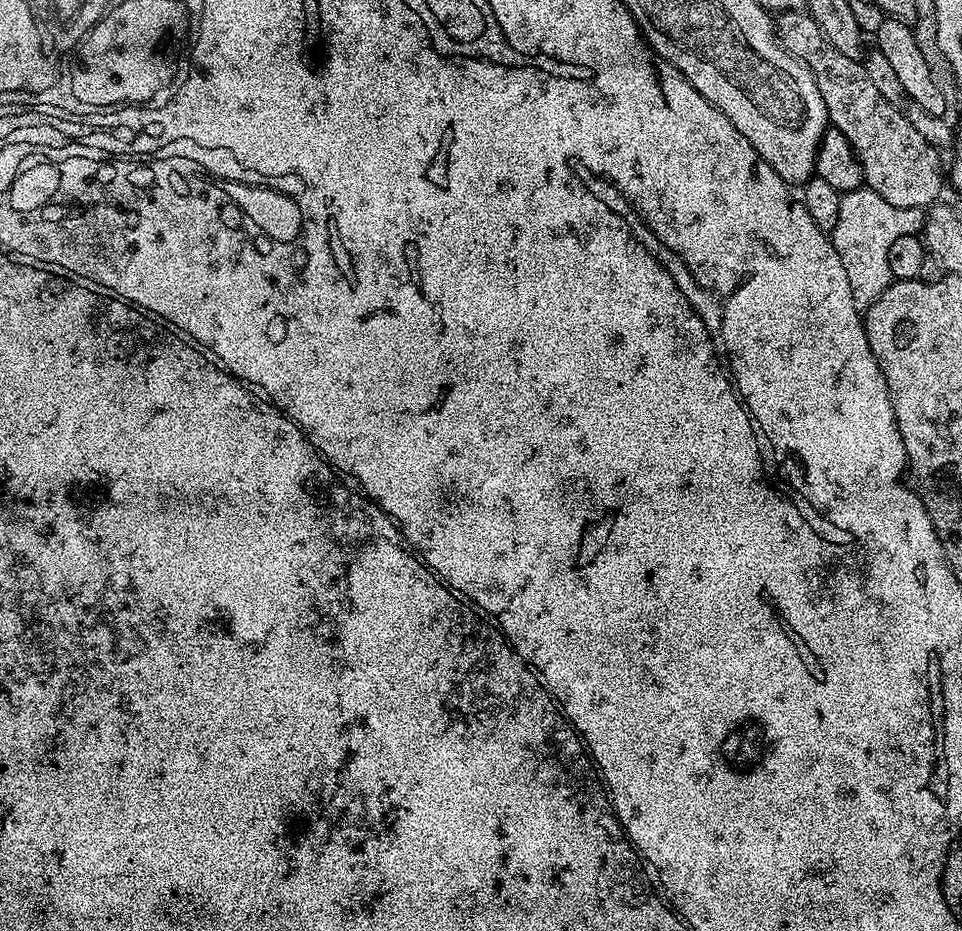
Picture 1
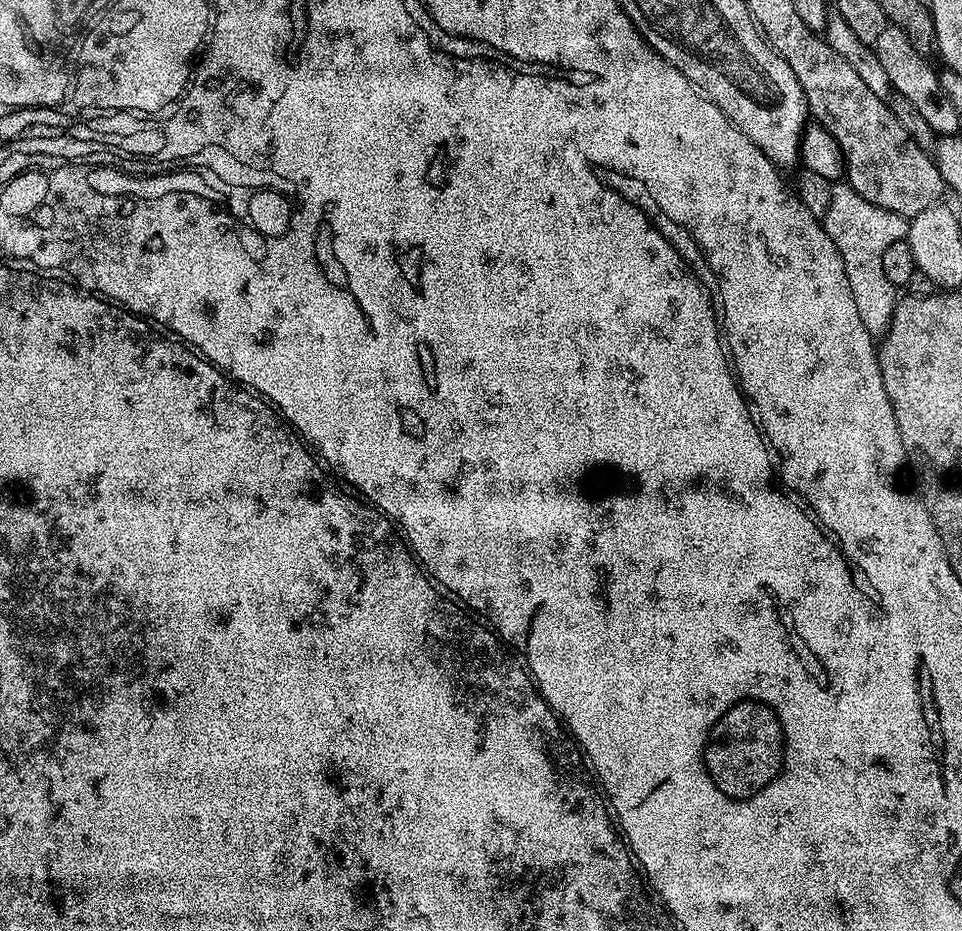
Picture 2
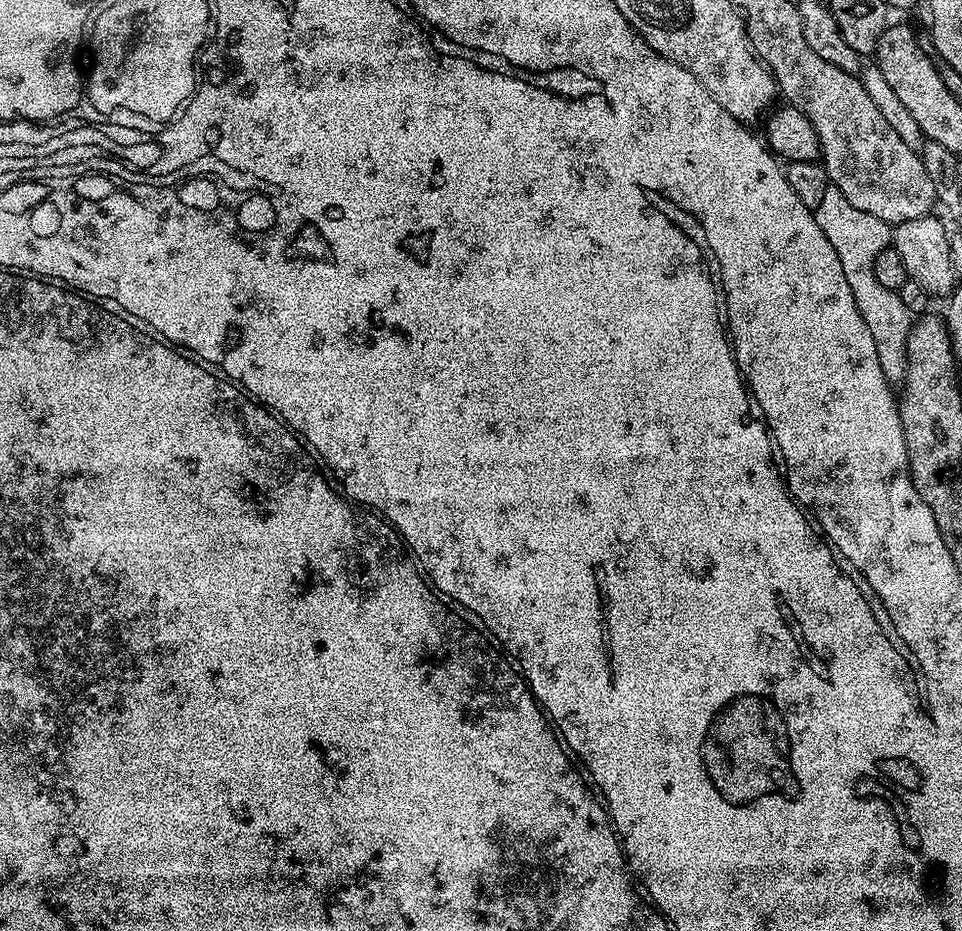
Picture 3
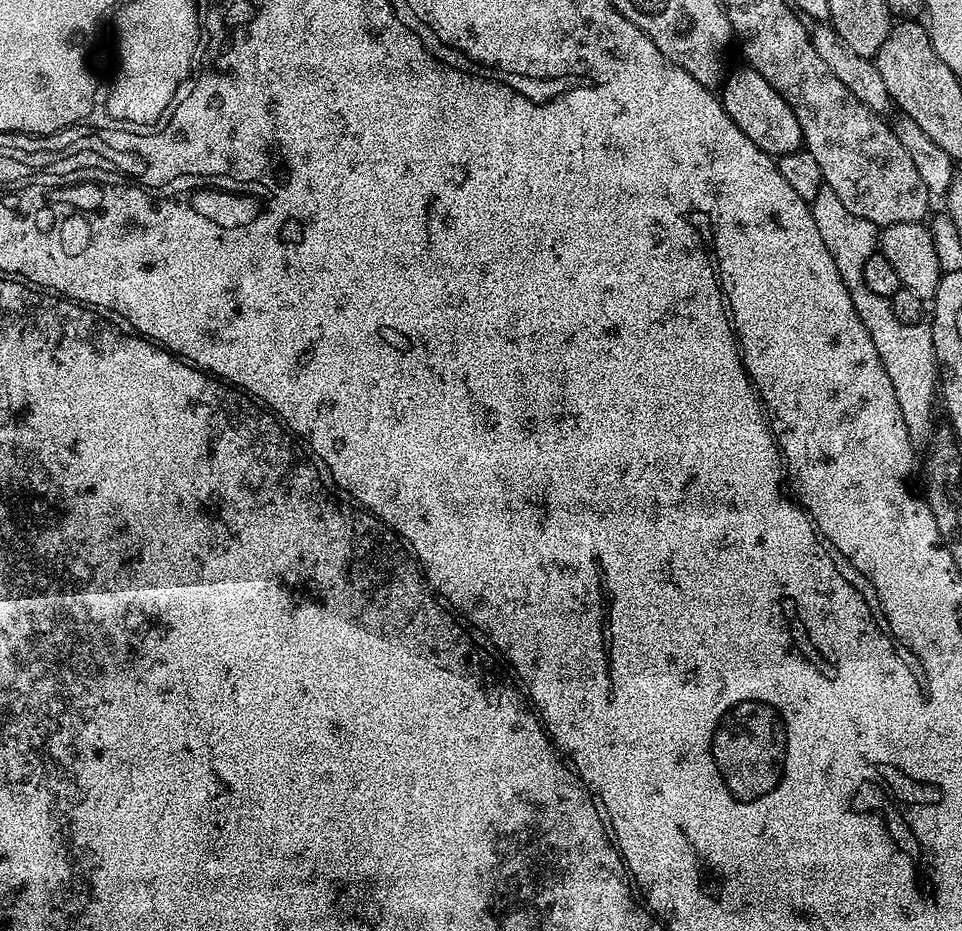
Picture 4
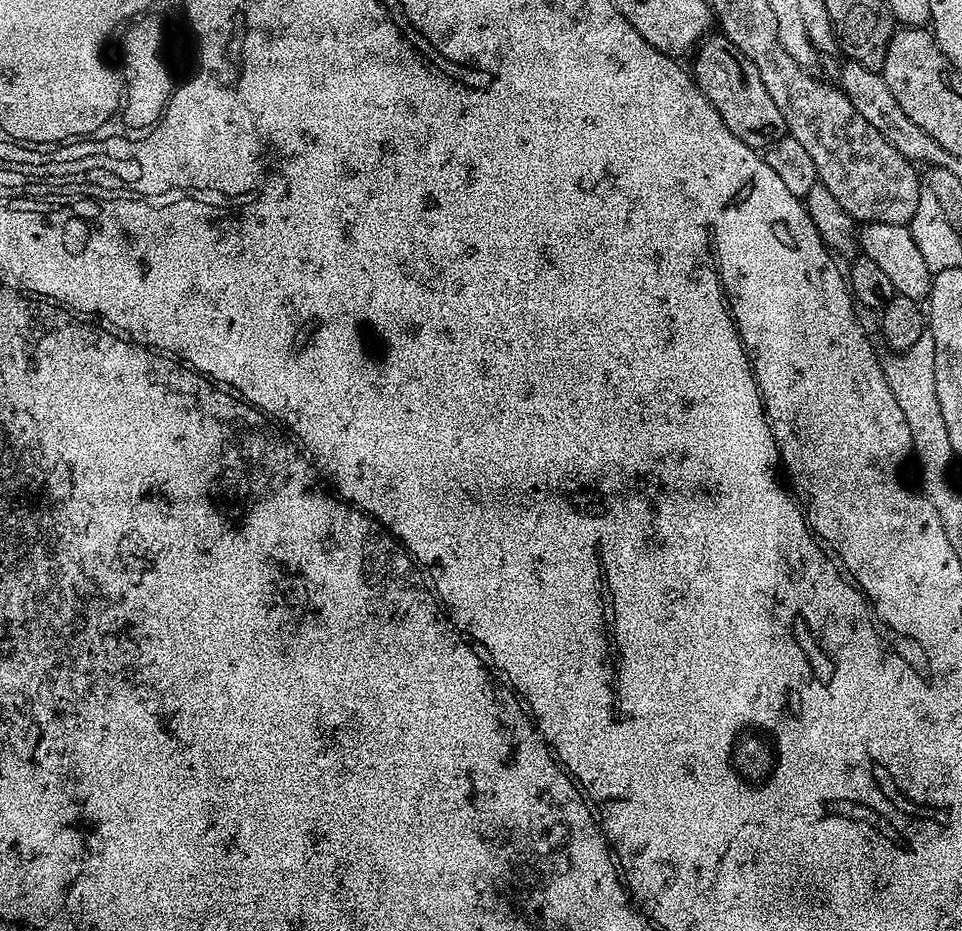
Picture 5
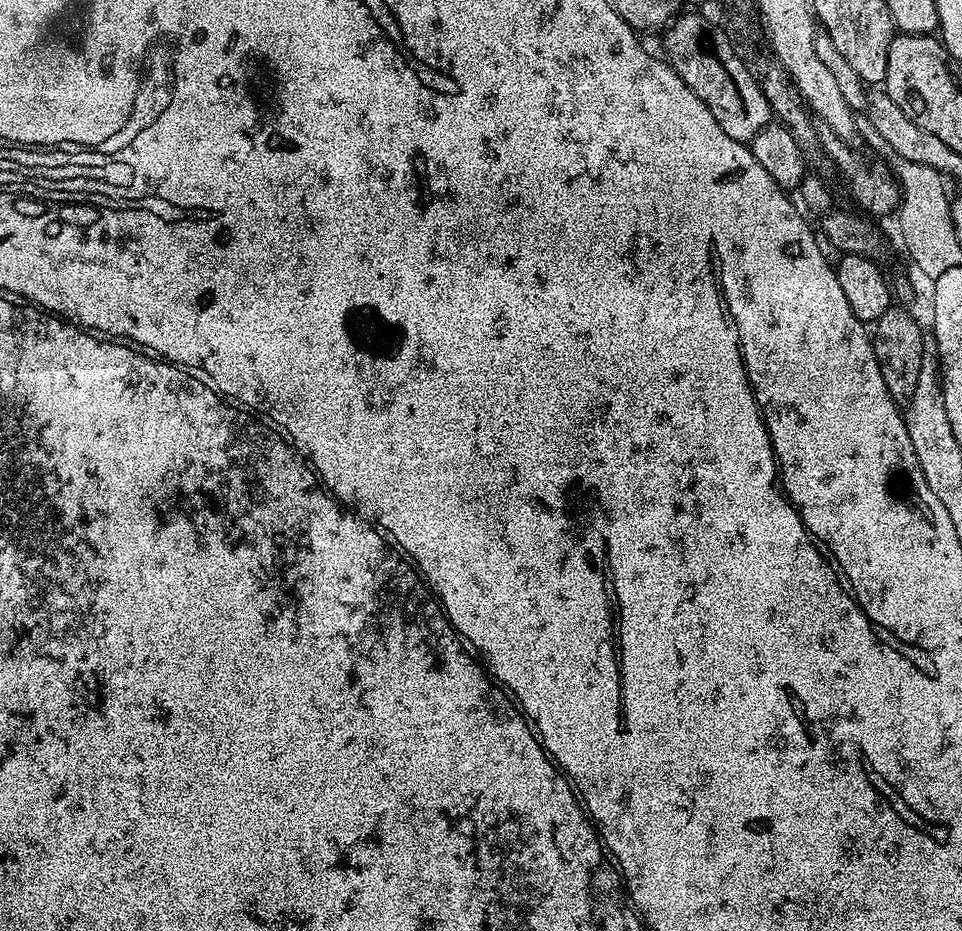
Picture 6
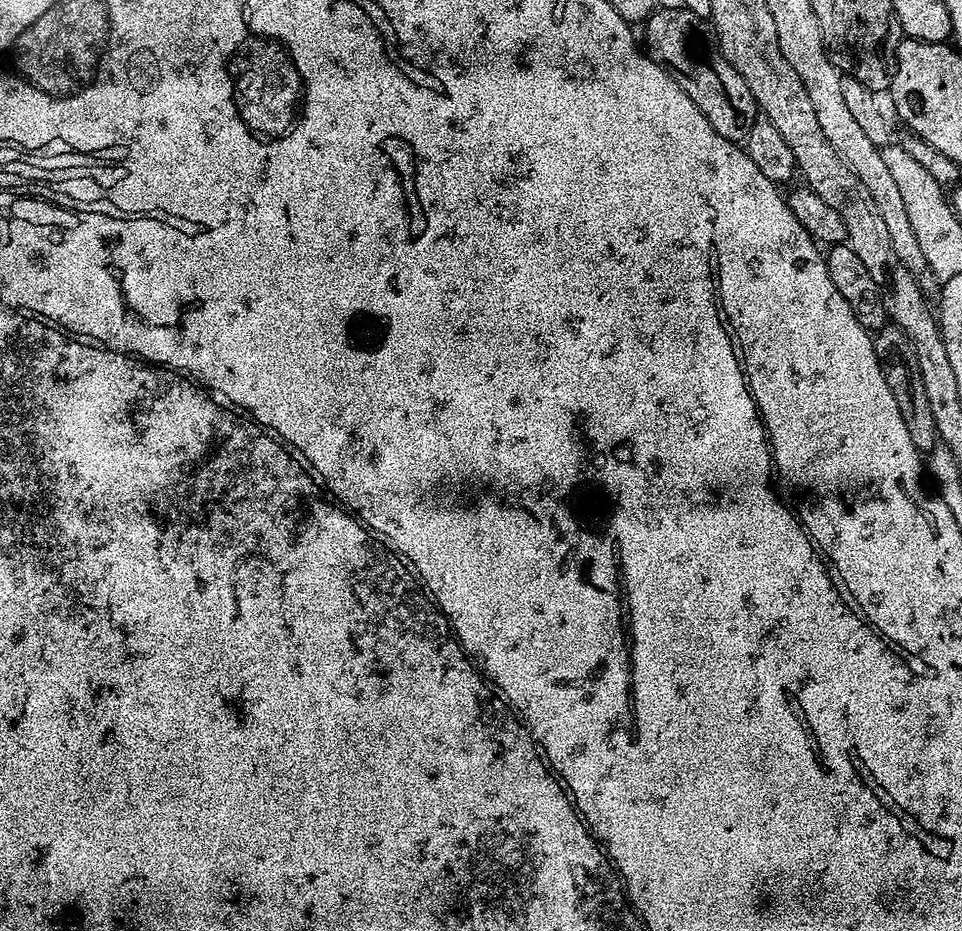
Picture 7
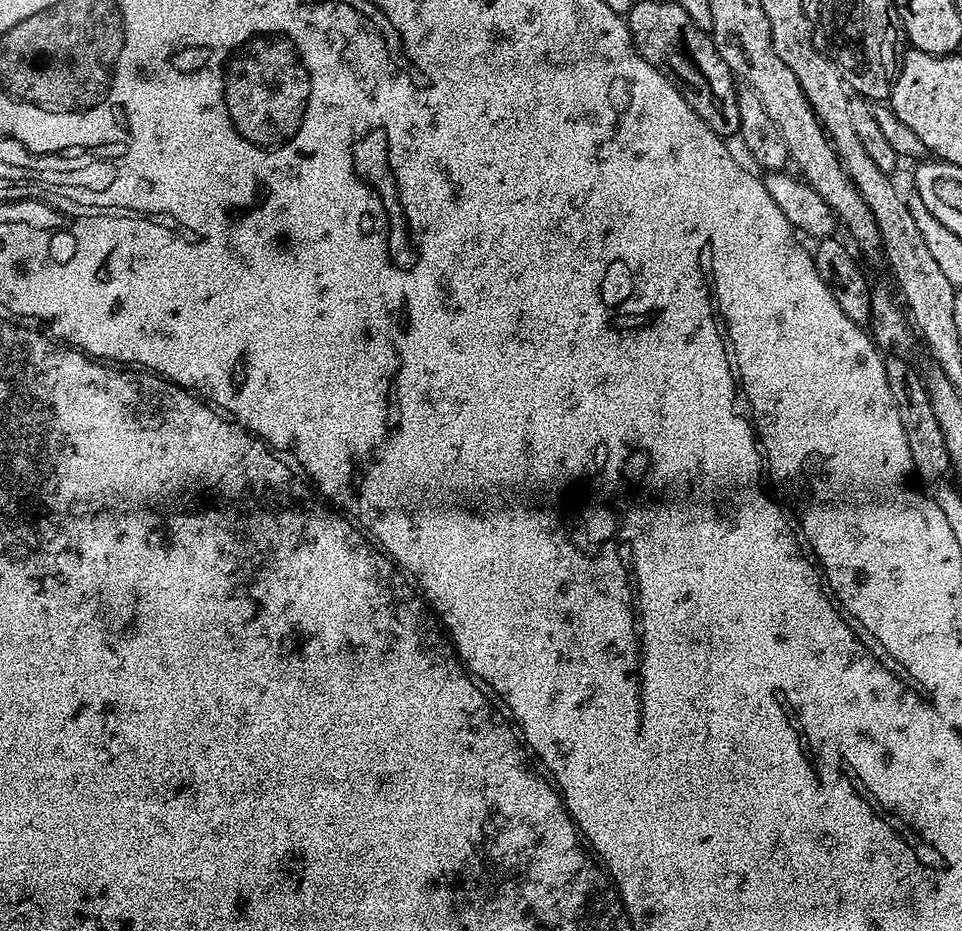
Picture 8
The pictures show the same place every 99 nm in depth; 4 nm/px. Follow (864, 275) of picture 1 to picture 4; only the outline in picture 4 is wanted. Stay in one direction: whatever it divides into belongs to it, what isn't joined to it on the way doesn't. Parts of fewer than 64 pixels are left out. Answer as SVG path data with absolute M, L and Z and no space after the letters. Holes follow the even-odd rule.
M826 186L818 190L810 207L814 214L814 226L818 226L818 234L822 234L822 242L826 242L826 250L830 250L834 266L838 266L838 274L842 274L842 282L848 287L854 310L858 310L862 326L870 330L874 350L878 350L878 358L882 358L882 366L886 366L886 374L890 374L890 383L894 385L894 394L898 398L898 407L902 409L902 419L906 421L912 447L916 450L927 449L937 431L932 421L936 416L936 408L938 412L938 365L931 327L924 322L902 322L898 314L894 314L889 297L874 294L874 290L865 286L862 266L866 266L866 258L877 251L877 225L871 224L866 218L858 218L858 214L850 214L850 210L842 206L838 194Z

